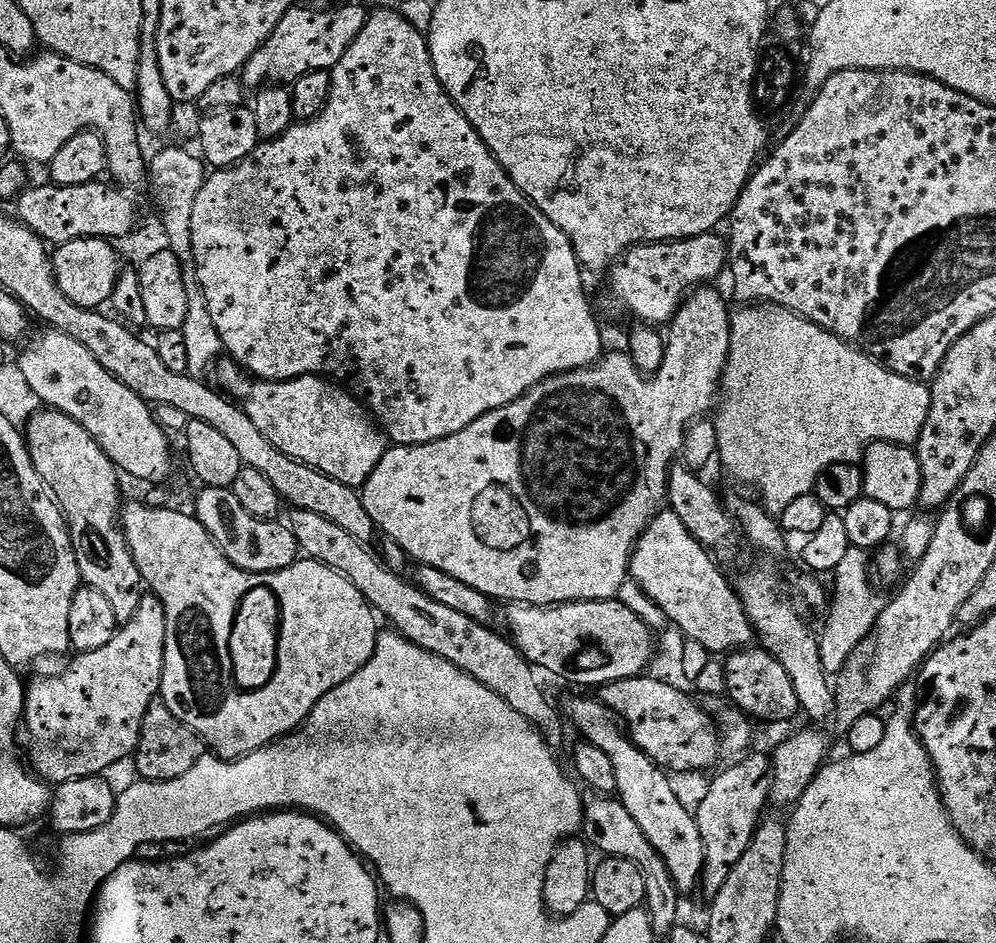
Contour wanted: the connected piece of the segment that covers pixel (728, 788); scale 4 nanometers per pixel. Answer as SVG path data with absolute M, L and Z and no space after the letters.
M754 752L732 762L725 772L718 773L705 790L700 805L694 808L698 834L702 834L704 847L702 892L708 898L722 890L726 878L730 878L730 870L734 870L742 854L746 854L746 846L750 846L756 826L765 815L764 807L770 804L772 762L767 755Z

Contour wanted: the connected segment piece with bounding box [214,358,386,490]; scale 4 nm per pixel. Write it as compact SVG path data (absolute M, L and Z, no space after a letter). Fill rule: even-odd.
M231 358L221 359L215 372L215 383L244 409L250 422L282 454L357 490L363 489L378 462L382 462L386 451L383 431L368 409L341 385L322 376L299 376L293 380L253 378Z

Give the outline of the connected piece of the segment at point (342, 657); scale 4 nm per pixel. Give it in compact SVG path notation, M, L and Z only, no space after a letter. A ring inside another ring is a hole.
M146 502L125 503L122 508L122 527L128 549L132 551L132 557L142 574L147 591L158 597L166 614L164 673L160 679L159 699L163 700L166 706L170 706L170 714L174 714L174 718L178 718L190 730L197 732L215 755L225 760L239 760L249 752L265 748L281 736L295 732L312 713L314 706L318 706L323 696L342 686L342 682L354 678L354 674L358 674L358 670L362 670L362 666L370 662L370 658L376 653L378 616L364 595L342 573L335 572L330 566L319 564L316 560L300 558L289 568L277 572L247 572L234 566L225 558L220 547L210 538L210 534L206 534L204 527L196 521L195 515L188 513L187 516L184 512L175 512L174 508L151 508Z

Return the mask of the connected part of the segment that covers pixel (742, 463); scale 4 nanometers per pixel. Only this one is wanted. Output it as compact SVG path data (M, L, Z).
M754 304L733 311L732 333L730 334L730 350L728 361L724 367L724 378L718 393L718 411L714 416L714 423L718 430L718 460L724 463L724 468L736 480L744 484L753 484L760 488L764 495L763 507L773 514L779 514L794 502L794 498L813 495L818 474L826 470L831 464L860 464L864 459L864 451L874 442L888 440L891 444L915 445L917 438L922 434L922 426L928 424L930 414L931 387L919 380L911 380L902 374L894 374L889 368L884 367L878 360L866 355L859 348L843 340L834 332L828 332L822 326L810 322L804 316L791 312L789 308L782 308L779 304Z

